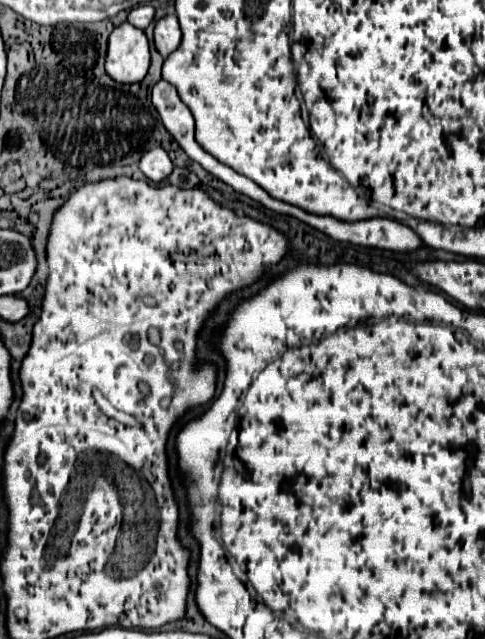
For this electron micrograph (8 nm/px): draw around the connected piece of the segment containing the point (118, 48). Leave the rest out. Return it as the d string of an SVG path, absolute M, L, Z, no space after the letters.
M123 22L109 36L107 74L121 84L141 82L149 70L149 40L143 30Z

